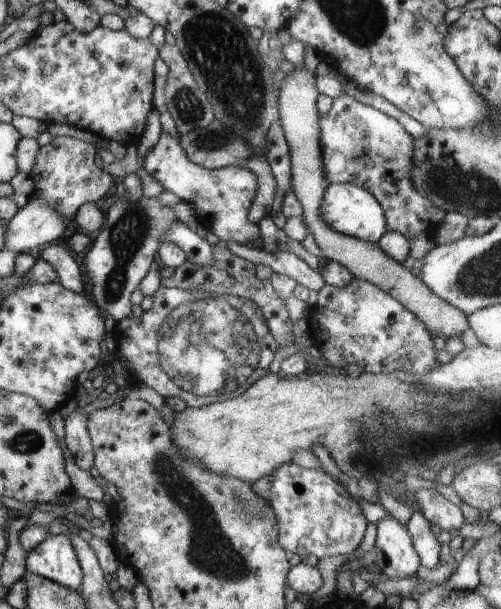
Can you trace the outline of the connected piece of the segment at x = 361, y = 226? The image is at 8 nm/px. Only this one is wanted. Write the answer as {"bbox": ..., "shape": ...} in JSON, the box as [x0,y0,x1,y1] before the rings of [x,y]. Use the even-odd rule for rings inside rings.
{"bbox":[320,184,387,244],"shape":[[[330,184],[326,187],[322,207],[320,207],[320,219],[324,219],[324,223],[328,223],[328,227],[332,227],[334,231],[368,243],[377,244],[382,235],[387,232],[382,205],[370,191],[354,184]]]}

